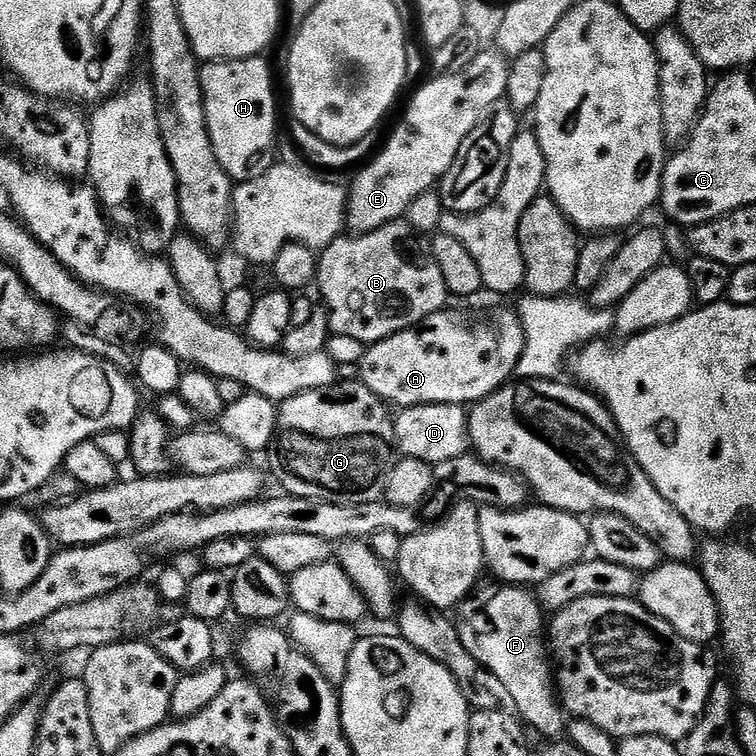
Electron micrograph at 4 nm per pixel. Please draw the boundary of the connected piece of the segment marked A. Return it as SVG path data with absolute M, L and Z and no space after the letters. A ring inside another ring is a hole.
M441 310L430 314L421 324L415 324L413 328L402 330L390 338L380 340L378 343L371 345L371 347L365 351L358 365L358 371L360 371L360 376L358 375L359 383L368 387L379 400L383 400L389 405L396 404L395 406L399 406L400 408L409 408L415 404L462 404L471 406L475 404L476 401L486 399L490 393L497 392L498 389L507 385L509 381L513 379L516 367L518 366L518 360L523 354L523 328L517 313L512 310L510 310L510 312L496 312L493 316L488 316L485 320L478 321L471 320L464 312L448 311L449 310Z

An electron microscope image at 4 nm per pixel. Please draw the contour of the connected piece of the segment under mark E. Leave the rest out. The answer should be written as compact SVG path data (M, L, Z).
M481 50L478 58L474 58L474 62L466 66L466 70L449 76L436 76L413 94L400 125L392 132L392 137L389 140L387 137L383 147L359 169L361 172L357 174L352 188L350 184L346 224L353 233L373 232L387 224L397 223L407 213L410 202L414 202L418 194L433 191L443 180L446 170L454 166L454 158L458 158L458 146L462 146L462 138L466 138L466 134L470 134L470 130L474 130L474 126L478 126L505 99L509 61L499 51L491 51Z

